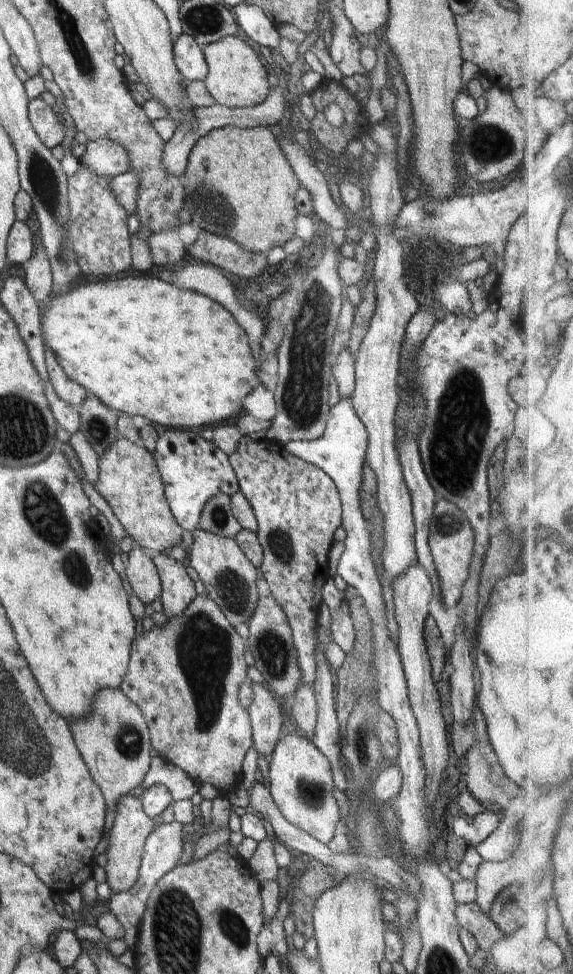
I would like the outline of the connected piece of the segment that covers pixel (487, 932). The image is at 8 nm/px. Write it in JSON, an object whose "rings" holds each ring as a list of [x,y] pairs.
{"rings":[[[469,900],[468,904],[458,904],[458,906],[455,907],[455,916],[459,922],[459,926],[466,928],[466,930],[468,930],[468,932],[470,932],[470,934],[476,939],[478,948],[482,948],[486,953],[490,952],[494,942],[498,942],[498,940],[504,938],[504,936],[510,936],[510,933],[503,933],[502,930],[492,922],[489,915],[478,906],[475,900]]]}

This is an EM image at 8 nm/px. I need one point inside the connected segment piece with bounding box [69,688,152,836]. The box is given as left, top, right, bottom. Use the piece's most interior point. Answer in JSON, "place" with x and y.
{"place":[114,741]}

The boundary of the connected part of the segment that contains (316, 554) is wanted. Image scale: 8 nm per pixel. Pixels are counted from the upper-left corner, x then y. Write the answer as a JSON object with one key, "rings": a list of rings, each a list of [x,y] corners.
{"rings":[[[241,435],[240,442],[238,442],[238,446],[236,446],[236,450],[234,450],[234,454],[228,455],[230,464],[235,472],[238,484],[239,491],[244,494],[244,496],[250,502],[250,506],[254,511],[257,523],[258,523],[258,540],[263,548],[263,561],[260,570],[262,571],[262,577],[268,583],[268,586],[271,590],[271,595],[274,597],[274,600],[278,603],[278,606],[284,612],[284,616],[286,616],[286,620],[288,620],[288,626],[290,626],[290,630],[292,631],[292,638],[294,638],[294,648],[296,648],[296,658],[298,658],[298,668],[300,668],[300,674],[302,674],[302,680],[300,680],[301,684],[308,684],[308,686],[313,686],[314,681],[316,680],[316,631],[317,631],[317,611],[318,606],[323,602],[322,600],[322,587],[326,584],[328,577],[333,576],[328,573],[328,552],[331,548],[333,542],[333,534],[334,531],[341,526],[341,500],[339,496],[339,492],[336,488],[336,484],[326,472],[324,472],[320,467],[304,462],[304,460],[300,460],[300,458],[295,457],[293,454],[290,454],[285,448],[278,447],[277,445],[272,445],[267,440],[262,442],[258,442],[252,440],[249,435]]]}

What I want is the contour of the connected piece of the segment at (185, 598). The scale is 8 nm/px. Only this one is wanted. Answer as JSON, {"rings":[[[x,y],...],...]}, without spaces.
{"rings":[[[156,550],[149,553],[160,577],[163,612],[169,619],[178,618],[196,598],[195,582],[190,579],[186,568],[180,562]]]}

